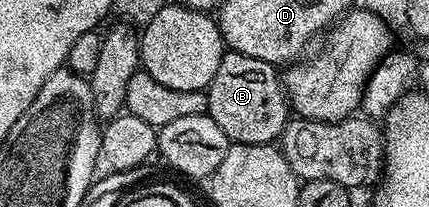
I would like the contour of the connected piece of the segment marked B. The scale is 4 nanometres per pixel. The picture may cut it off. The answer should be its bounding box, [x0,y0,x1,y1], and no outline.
[207,50,290,146]

